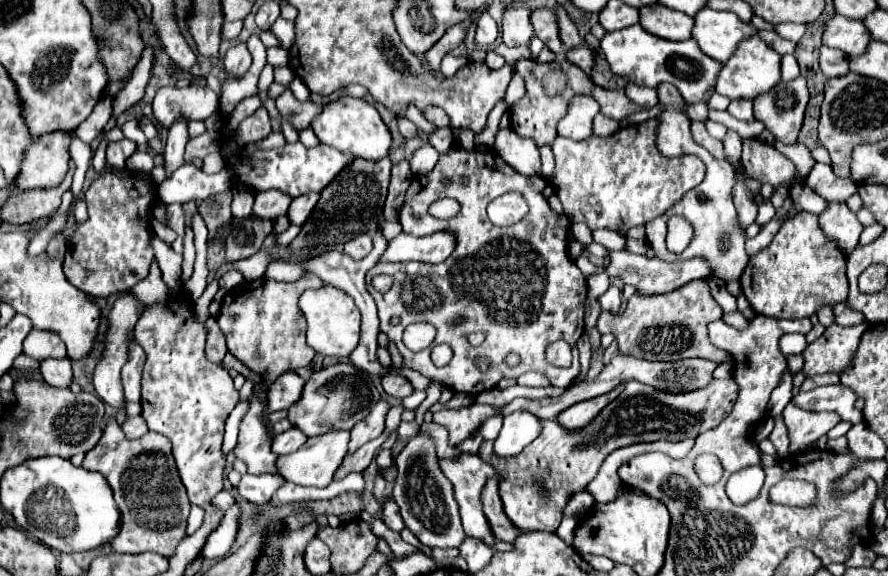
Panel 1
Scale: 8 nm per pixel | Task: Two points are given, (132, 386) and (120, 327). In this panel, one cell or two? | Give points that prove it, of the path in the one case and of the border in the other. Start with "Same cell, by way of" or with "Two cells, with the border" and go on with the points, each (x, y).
Two cells, with the border (128, 402), (125, 399), (121, 369), (123, 369), (130, 357), (128, 354), (129, 341), (133, 337)

